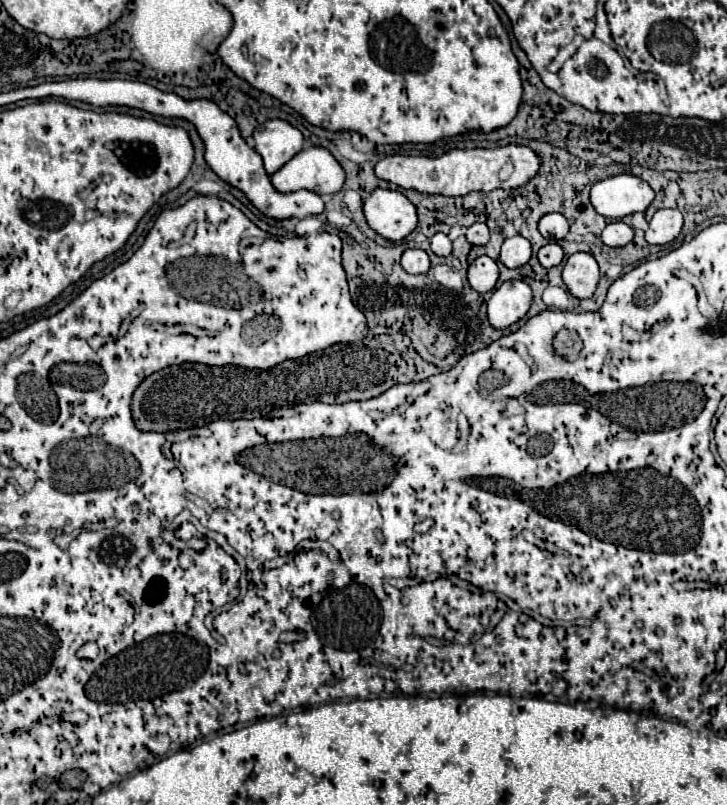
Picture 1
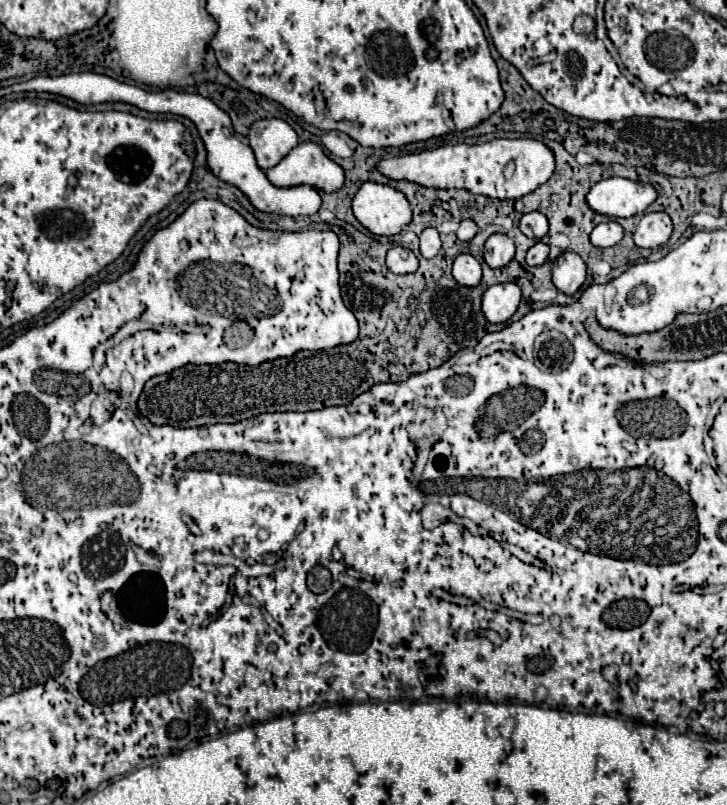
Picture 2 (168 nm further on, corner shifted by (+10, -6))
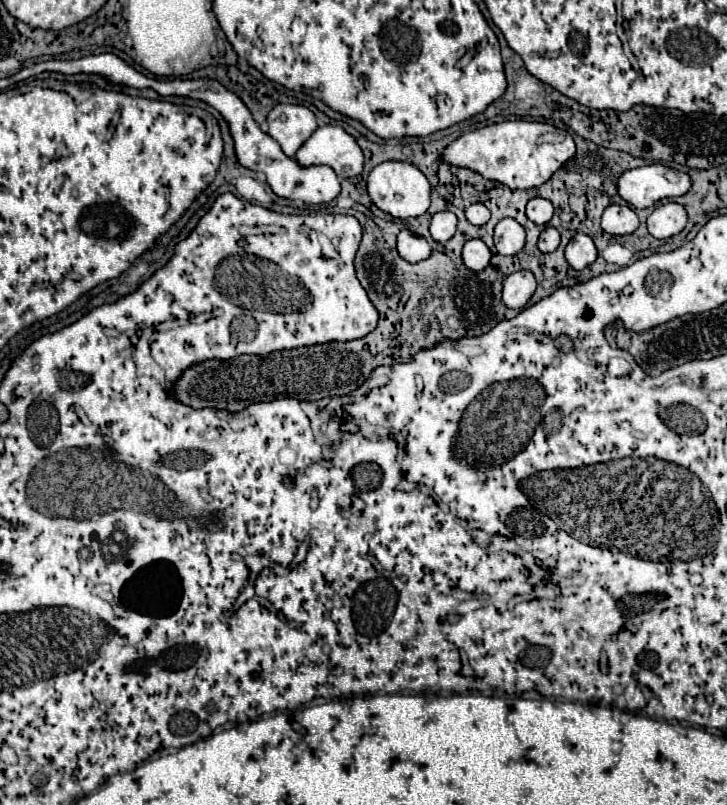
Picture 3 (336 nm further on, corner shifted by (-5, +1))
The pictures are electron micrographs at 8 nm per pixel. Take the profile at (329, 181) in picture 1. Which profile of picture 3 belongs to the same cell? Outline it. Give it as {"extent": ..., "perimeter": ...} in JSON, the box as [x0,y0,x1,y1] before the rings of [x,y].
{"extent":[295,125,363,179],"perimeter":[[[337,125],[317,127],[317,131],[299,147],[295,159],[301,165],[329,165],[339,179],[361,175],[363,151],[355,137]]]}

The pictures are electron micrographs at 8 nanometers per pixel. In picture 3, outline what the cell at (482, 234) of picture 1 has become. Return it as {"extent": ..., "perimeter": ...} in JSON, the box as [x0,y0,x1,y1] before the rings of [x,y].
{"extent":[465,203,489,225],"perimeter":[[[473,203],[465,209],[467,221],[473,225],[485,225],[489,221],[489,209],[483,203]]]}

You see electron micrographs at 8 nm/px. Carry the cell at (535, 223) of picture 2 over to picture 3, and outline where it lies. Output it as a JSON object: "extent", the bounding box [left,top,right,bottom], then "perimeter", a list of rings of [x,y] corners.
{"extent":[527,197,553,225],"perimeter":[[[533,197],[527,203],[527,217],[537,223],[537,225],[547,225],[553,217],[553,205],[551,201],[543,199],[543,197]]]}

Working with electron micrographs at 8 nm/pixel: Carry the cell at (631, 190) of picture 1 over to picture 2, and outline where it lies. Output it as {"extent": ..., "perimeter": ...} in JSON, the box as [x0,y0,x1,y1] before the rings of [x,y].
{"extent":[586,178,658,218],"perimeter":[[[606,178],[590,188],[586,200],[596,214],[628,218],[644,212],[656,196],[658,194],[650,184],[632,182],[626,178]]]}

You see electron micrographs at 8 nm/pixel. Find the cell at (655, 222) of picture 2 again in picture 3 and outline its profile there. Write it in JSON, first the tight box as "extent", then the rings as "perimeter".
{"extent":[647,203,687,239],"perimeter":[[[665,203],[653,209],[647,217],[649,233],[657,239],[669,239],[687,225],[687,213],[679,203]]]}

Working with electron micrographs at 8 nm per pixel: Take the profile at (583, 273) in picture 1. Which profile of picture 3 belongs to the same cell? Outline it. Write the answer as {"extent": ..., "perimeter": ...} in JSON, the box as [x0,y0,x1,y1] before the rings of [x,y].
{"extent":[565,233,597,271],"perimeter":[[[577,233],[565,247],[565,259],[577,271],[589,267],[597,259],[597,249],[593,239],[585,233]]]}

